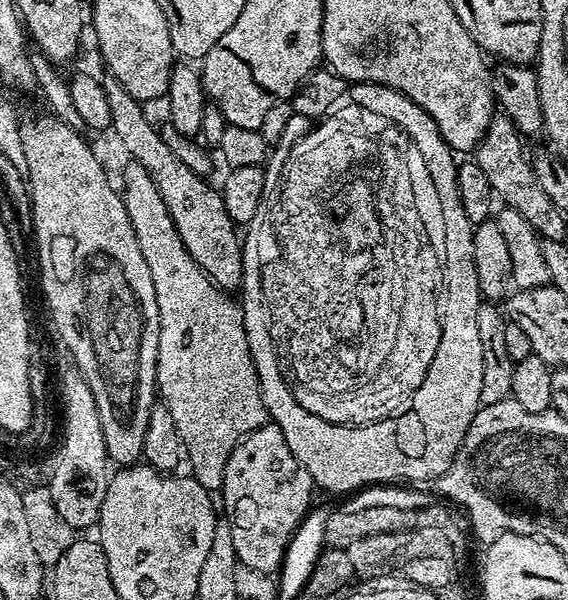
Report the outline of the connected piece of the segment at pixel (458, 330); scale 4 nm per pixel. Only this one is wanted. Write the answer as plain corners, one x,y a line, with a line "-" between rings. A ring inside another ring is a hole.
352,83
348,87
348,95
353,102
378,114
382,121
395,123
400,130
406,131
415,153
426,166
425,178
436,185
434,195
440,216
440,275
444,280
444,294
440,299
442,332
440,345
436,345
436,357
432,357
432,365
428,365
424,381
414,390
405,409
375,423
347,425
324,421
324,417
308,413
308,409
296,401
291,384
290,387
286,384
287,376
273,341
268,305
262,292
261,258
243,258
240,306
244,337
248,337
248,353
252,353
252,365
256,369
269,422
280,425
280,433
284,433
284,441
288,441
292,457
308,469
321,490
323,487
326,491
354,493
371,485
408,481
404,479
434,481
452,465
468,433
468,425
480,406
480,385
484,385
484,349
480,346
480,324
476,322
476,313
484,300
480,281
476,277
476,225
468,221
464,201
460,201
459,160
444,141
440,129
436,129
436,121
432,121
432,117
428,117
428,113
424,113
412,97
404,97
404,93
388,89
388,85

